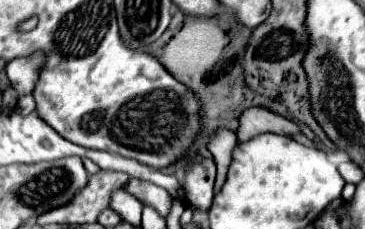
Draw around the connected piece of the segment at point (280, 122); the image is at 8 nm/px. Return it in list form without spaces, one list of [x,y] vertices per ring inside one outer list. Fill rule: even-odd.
[[[252,107],[250,111],[244,111],[244,115],[240,117],[240,127],[238,127],[238,139],[250,139],[252,135],[260,135],[260,133],[298,133],[298,127],[288,121],[286,117],[280,117],[276,113],[270,113],[268,109],[262,107]]]

